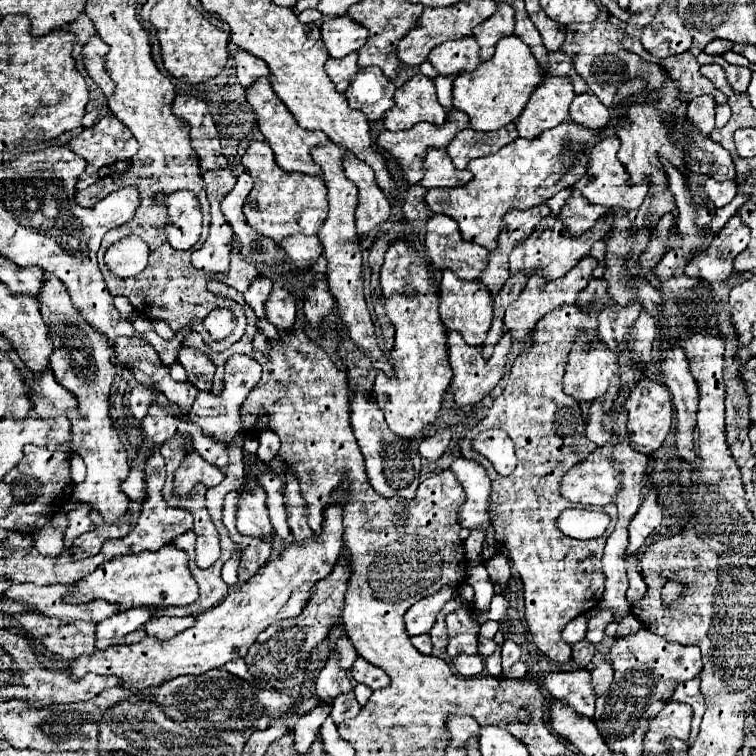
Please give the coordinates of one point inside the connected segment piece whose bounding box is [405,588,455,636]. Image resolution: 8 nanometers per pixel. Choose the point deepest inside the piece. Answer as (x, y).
(419, 618)

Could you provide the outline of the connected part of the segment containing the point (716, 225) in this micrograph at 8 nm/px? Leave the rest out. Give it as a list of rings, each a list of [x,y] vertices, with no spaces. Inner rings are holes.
[[[737,194],[737,196],[735,196],[727,206],[717,208],[717,210],[715,210],[715,218],[711,220],[711,226],[709,226],[707,232],[709,232],[709,234],[717,234],[717,232],[727,224],[727,220],[737,212],[737,208],[739,208],[743,202],[745,202],[745,198]]]

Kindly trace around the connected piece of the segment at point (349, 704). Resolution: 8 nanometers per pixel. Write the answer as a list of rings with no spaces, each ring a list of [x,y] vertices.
[[[351,690],[351,692],[339,694],[339,696],[335,698],[331,716],[333,716],[333,720],[339,724],[339,722],[343,722],[343,720],[355,718],[355,714],[357,714],[359,710],[361,710],[361,706],[359,706],[359,702],[355,700],[355,694],[353,694],[353,690]]]

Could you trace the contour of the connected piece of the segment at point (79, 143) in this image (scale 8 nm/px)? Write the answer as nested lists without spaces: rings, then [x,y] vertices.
[[[113,114],[101,118],[95,126],[85,128],[67,144],[87,162],[87,172],[93,174],[101,166],[129,160],[137,154],[137,140]]]

